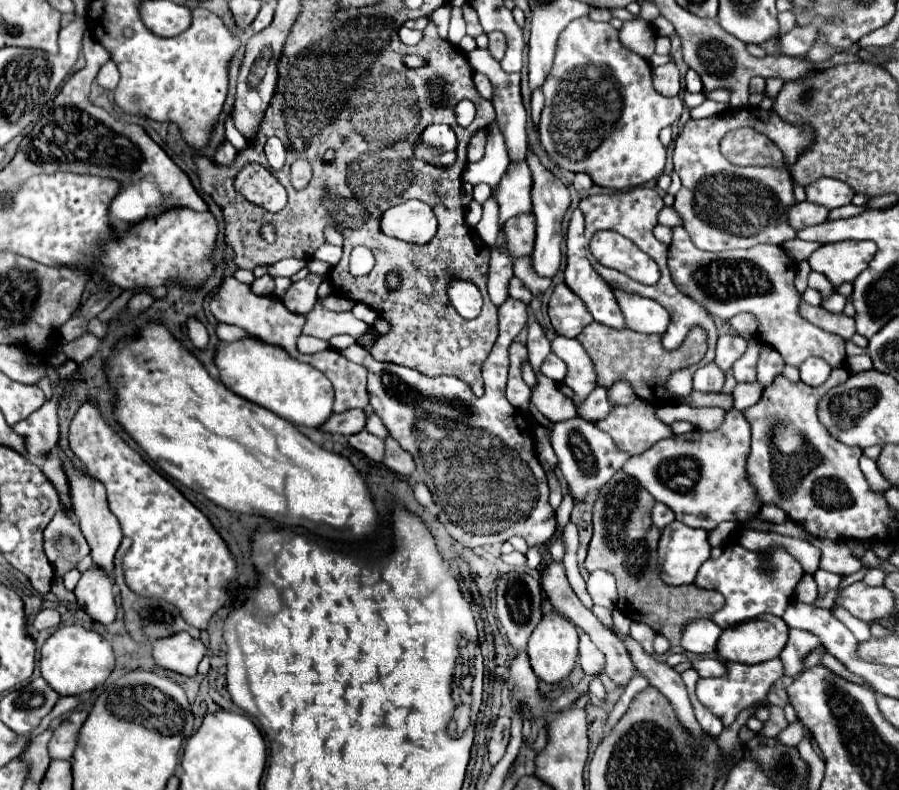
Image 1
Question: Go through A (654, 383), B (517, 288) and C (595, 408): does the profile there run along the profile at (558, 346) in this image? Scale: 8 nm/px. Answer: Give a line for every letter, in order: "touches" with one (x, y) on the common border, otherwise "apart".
A: touches (589, 360)
B: apart
C: touches (586, 397)

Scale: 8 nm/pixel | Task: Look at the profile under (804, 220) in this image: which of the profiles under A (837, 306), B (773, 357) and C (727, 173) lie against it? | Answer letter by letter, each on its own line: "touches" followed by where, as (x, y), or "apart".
A: apart
B: apart
C: touches (787, 218)

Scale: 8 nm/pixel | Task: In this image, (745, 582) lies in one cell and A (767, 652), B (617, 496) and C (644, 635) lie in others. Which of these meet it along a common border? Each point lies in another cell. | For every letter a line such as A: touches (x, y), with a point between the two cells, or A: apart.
A: touches (752, 618)
B: touches (712, 590)
C: apart

